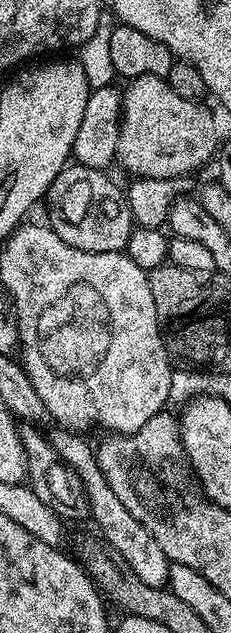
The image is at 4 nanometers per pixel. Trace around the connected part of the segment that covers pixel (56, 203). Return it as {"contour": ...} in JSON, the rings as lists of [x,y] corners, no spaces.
{"contour":[[[69,164],[48,188],[47,224],[70,247],[78,247],[91,253],[119,253],[127,250],[128,240],[134,228],[125,190],[120,189],[102,169]]]}

